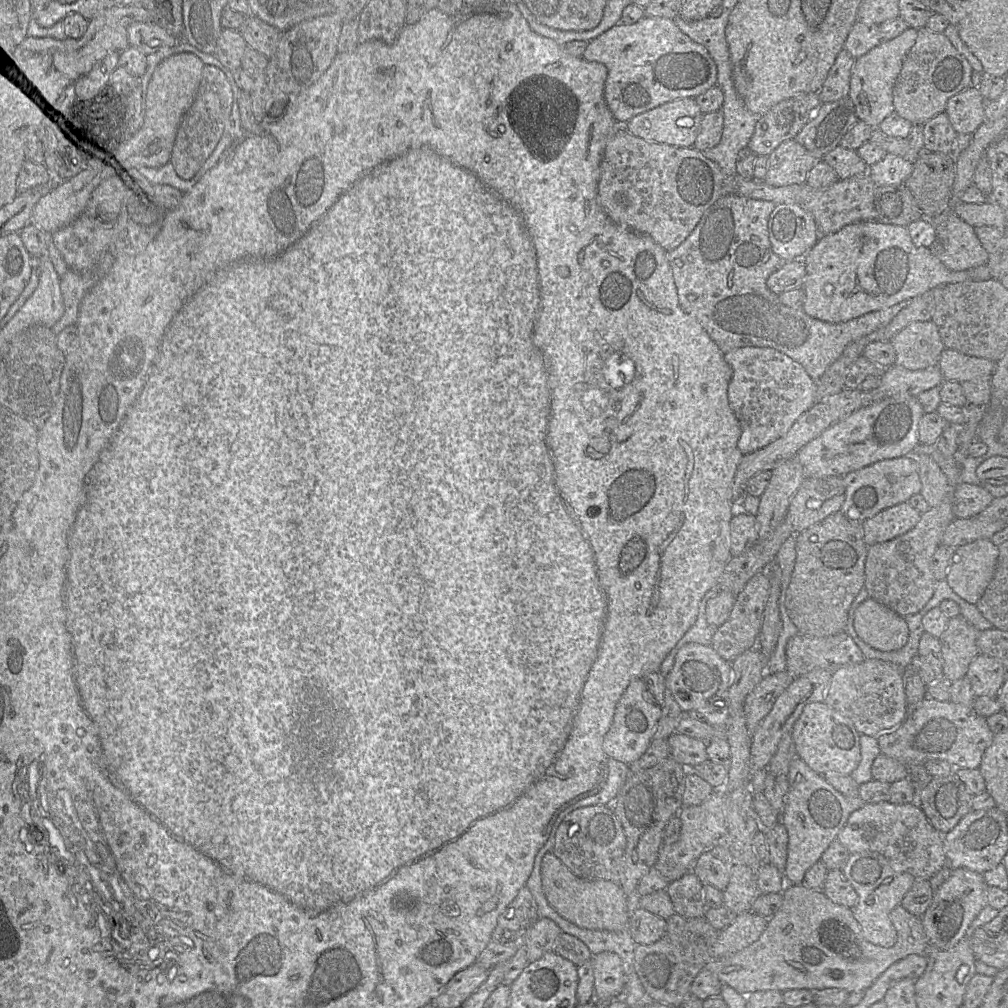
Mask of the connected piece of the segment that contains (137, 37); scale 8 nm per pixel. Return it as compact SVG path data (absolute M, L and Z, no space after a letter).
M133 22L128 27L129 45L146 55L164 47L172 47L178 43L178 40L155 22Z

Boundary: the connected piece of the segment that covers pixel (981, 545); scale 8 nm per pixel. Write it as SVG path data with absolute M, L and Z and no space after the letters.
M977 539L954 549L945 577L950 588L970 604L983 595L996 569L998 547L990 539Z

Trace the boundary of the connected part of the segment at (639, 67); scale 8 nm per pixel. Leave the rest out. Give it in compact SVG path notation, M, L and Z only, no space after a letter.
M645 16L634 24L618 23L591 40L582 58L606 66L608 74L604 98L618 125L625 125L633 117L667 102L679 98L696 98L717 86L717 67L708 51L690 39L668 18Z

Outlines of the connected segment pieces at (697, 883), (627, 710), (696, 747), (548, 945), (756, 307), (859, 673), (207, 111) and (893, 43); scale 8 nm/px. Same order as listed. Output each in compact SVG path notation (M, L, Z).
M688 872L681 878L669 882L666 892L669 895L674 911L684 918L704 916L704 884L693 873Z
M643 678L633 679L620 698L613 722L603 742L604 752L611 758L630 766L649 748L662 715L662 707L657 703Z
M678 733L671 735L667 741L671 757L690 770L708 760L708 743Z
M539 917L523 937L528 962L534 962L546 952L552 951L555 940L561 933L561 929L551 919Z
M730 194L717 200L701 217L691 234L675 249L667 252L678 301L681 308L694 317L723 354L741 347L774 348L798 362L817 381L851 342L886 326L908 304L903 301L890 308L873 311L843 323L828 323L807 315L802 308L780 303L778 295L767 287L771 274L780 270L785 261L772 249L768 221L776 204Z
M877 659L836 667L824 702L848 718L861 735L878 737L896 729L908 714L902 672L903 669Z
M204 65L196 97L183 115L172 148L170 162L179 177L191 179L200 170L218 144L229 119L233 92L225 73L213 65Z
M908 27L897 37L882 41L855 60L851 70L848 97L854 104L858 121L872 128L878 128L880 123L894 112L893 87L916 37L917 29Z

